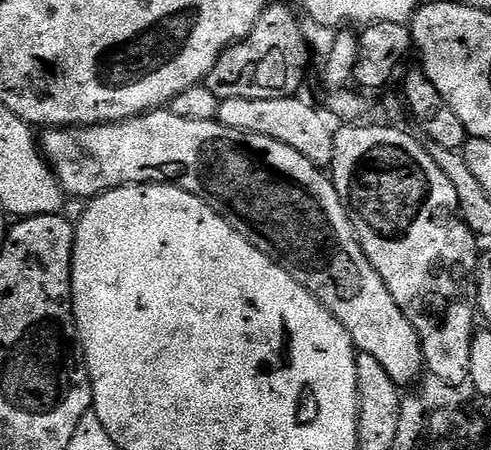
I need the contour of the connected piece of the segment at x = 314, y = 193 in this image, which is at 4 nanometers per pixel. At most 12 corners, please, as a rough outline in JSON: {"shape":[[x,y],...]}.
{"shape":[[170,109],[39,136],[65,196],[181,187],[397,385],[420,334],[298,149]]}

